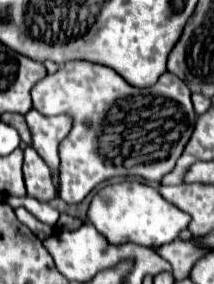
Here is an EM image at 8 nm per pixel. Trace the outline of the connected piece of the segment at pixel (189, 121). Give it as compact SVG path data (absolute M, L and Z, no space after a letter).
M75 61L61 65L55 75L47 75L47 79L39 81L31 91L31 97L33 109L37 109L41 115L73 115L73 129L61 141L59 197L65 203L81 203L99 183L111 177L143 177L145 181L159 183L169 171L173 171L177 159L193 135L197 119L189 87L171 73L163 73L153 87L137 89L109 67Z

